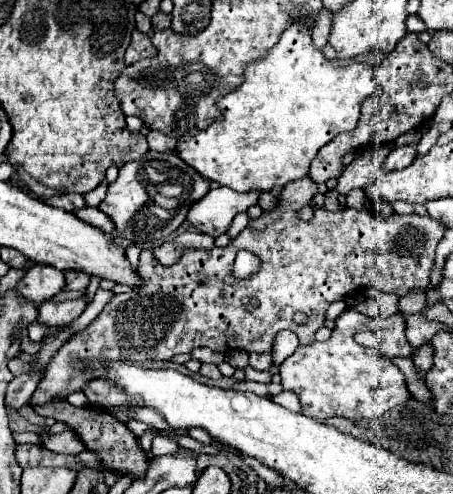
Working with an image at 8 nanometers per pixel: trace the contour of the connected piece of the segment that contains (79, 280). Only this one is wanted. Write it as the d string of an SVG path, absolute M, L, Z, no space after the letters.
M68 270L66 272L66 286L64 286L64 290L82 290L82 288L88 286L88 282L90 282L88 274Z

